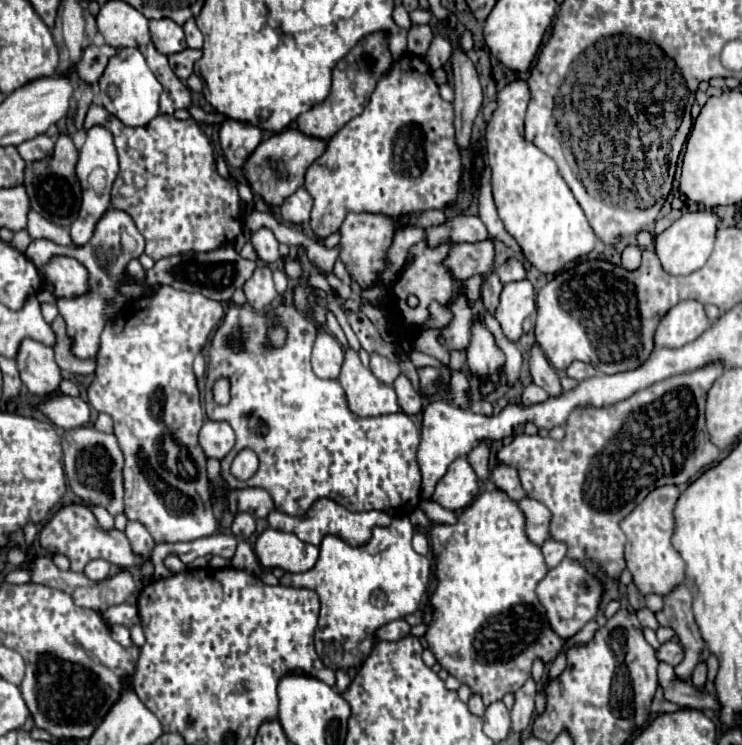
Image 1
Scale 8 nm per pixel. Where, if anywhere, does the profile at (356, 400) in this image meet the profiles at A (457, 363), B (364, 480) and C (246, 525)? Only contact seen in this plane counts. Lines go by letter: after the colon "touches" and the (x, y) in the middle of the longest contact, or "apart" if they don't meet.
A: apart
B: touches (356, 413)
C: apart

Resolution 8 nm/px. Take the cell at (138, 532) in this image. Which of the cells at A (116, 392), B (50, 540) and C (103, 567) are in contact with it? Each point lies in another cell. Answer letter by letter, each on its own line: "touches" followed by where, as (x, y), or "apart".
A: touches (146, 528)
B: touches (131, 548)
C: apart

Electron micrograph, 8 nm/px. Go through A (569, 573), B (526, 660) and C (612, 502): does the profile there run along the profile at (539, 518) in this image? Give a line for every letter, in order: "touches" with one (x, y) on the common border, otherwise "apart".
A: apart
B: touches (526, 526)
C: touches (547, 509)

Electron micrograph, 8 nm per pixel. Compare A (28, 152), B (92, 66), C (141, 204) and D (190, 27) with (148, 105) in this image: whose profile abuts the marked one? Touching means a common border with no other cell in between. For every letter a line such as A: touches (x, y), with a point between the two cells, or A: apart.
A: apart
B: touches (105, 66)
C: touches (122, 121)
D: apart

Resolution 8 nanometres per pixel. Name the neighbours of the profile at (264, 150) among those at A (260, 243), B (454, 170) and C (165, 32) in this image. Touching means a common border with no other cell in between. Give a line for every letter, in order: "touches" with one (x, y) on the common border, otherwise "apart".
A: apart
B: touches (313, 162)
C: apart

